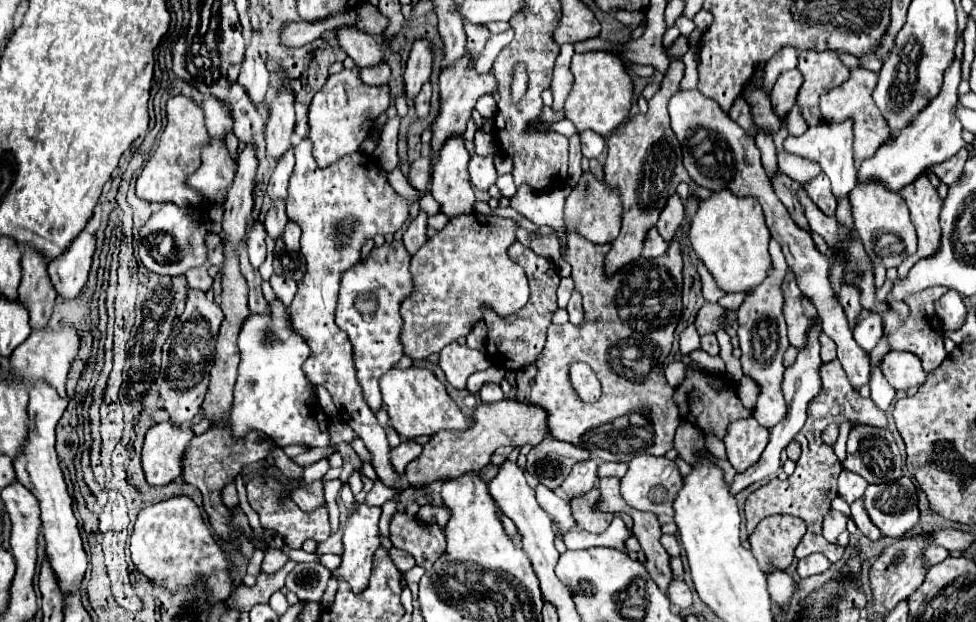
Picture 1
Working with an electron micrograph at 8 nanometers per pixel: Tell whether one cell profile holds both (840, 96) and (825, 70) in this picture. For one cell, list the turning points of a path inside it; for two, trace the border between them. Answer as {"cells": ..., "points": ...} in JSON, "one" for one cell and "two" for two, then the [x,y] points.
{"cells":"two","points":[[823,122],[822,115],[818,110],[819,97],[827,91],[842,85],[849,78],[850,70]]}

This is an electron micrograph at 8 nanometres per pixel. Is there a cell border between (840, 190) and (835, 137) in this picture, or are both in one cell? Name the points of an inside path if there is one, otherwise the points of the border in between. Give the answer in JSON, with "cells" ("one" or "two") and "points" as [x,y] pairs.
{"cells":"one","points":[[839,186]]}

